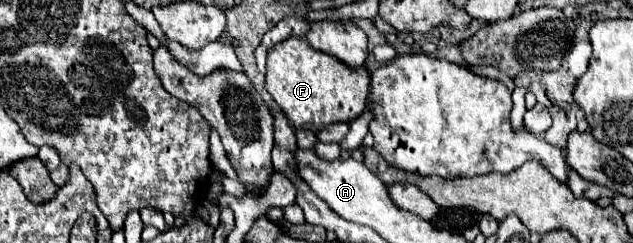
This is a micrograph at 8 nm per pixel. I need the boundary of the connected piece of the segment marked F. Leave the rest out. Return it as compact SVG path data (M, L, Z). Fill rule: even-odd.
M288 37L268 51L266 91L296 129L322 131L332 123L352 123L366 109L370 75L366 69L346 69L334 57L316 53L304 37Z

